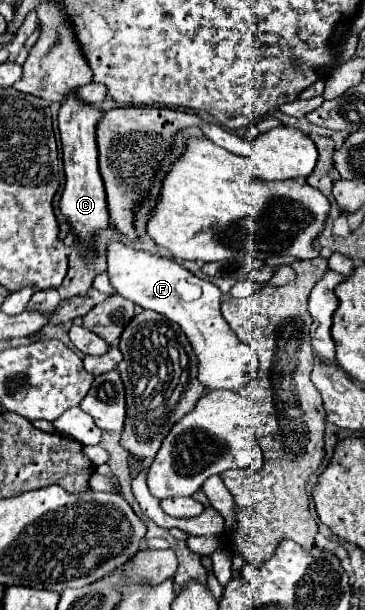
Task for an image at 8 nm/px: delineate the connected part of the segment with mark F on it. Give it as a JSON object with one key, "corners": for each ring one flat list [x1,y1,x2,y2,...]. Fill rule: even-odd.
{"corners":[[110,240,106,250,108,278,118,294,138,304,144,310,162,314,166,320,176,322,192,344,198,358,198,380,206,392,214,390,242,390,256,378,258,356,250,346,238,340,220,314,222,292,210,280,202,280,188,272,172,258,152,254,146,250,134,250,128,244]]}

